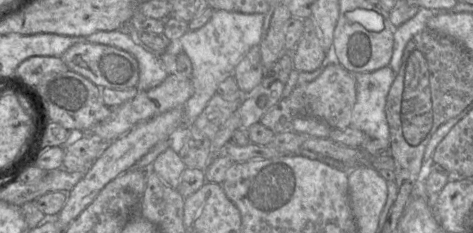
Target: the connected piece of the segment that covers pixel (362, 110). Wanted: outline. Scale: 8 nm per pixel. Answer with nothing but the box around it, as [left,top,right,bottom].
[350,65,396,139]

